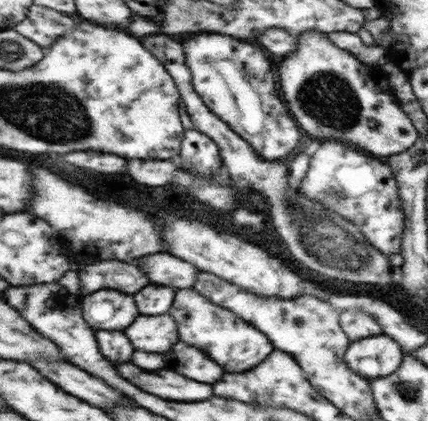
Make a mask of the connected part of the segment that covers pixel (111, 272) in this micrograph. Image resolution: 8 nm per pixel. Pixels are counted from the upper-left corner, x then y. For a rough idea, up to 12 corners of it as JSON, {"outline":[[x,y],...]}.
{"outline":[[122,261],[86,263],[80,299],[100,289],[138,293],[146,273]]}

